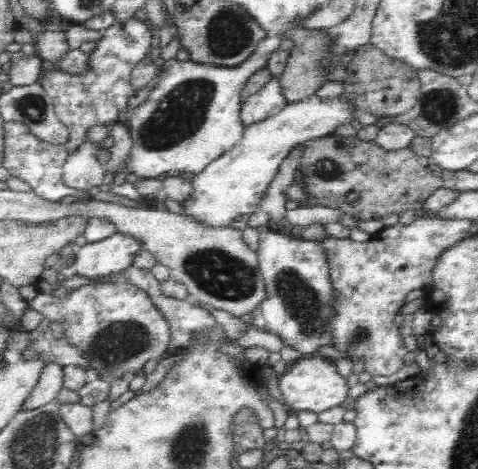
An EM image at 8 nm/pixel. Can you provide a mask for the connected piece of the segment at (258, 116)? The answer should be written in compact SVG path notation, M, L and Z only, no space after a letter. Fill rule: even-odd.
M272 76L263 88L242 103L241 121L246 126L263 121L275 112L281 111L287 103L279 77Z

